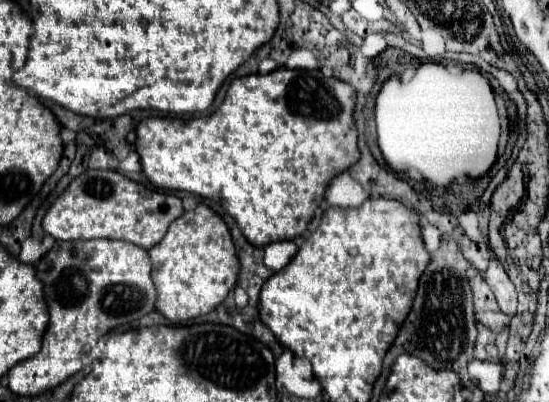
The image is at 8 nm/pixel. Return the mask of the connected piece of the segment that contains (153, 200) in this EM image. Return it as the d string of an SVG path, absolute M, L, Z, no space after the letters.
M91 169L75 177L69 187L51 203L43 217L43 231L55 241L87 241L87 239L123 239L143 249L163 239L169 223L183 213L181 199L171 193L151 191L117 171Z

